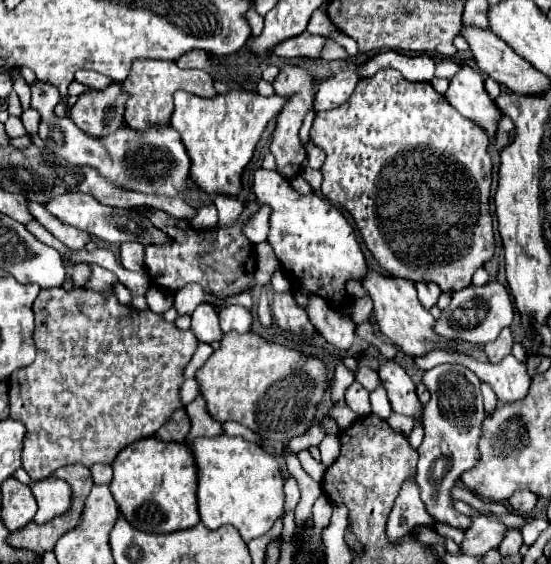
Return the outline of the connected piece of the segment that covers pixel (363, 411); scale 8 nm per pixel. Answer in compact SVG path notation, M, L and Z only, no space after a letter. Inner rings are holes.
M357 381L347 389L345 401L347 401L347 405L349 405L357 415L369 415L369 413L371 413L369 391L367 391L361 383L357 383Z

